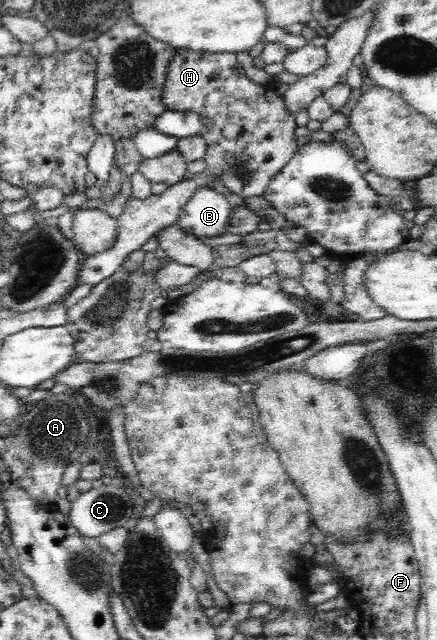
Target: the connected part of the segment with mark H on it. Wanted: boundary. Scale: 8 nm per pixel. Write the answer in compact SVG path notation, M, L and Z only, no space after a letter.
M178 49L174 61L170 63L164 96L169 110L194 111L204 117L205 130L200 137L204 137L208 145L203 158L206 171L222 175L224 186L230 192L249 198L264 195L268 183L290 162L299 146L294 135L297 124L290 113L284 110L283 96L276 93L273 83L259 84L249 79L243 68L234 72L238 64L234 54Z

